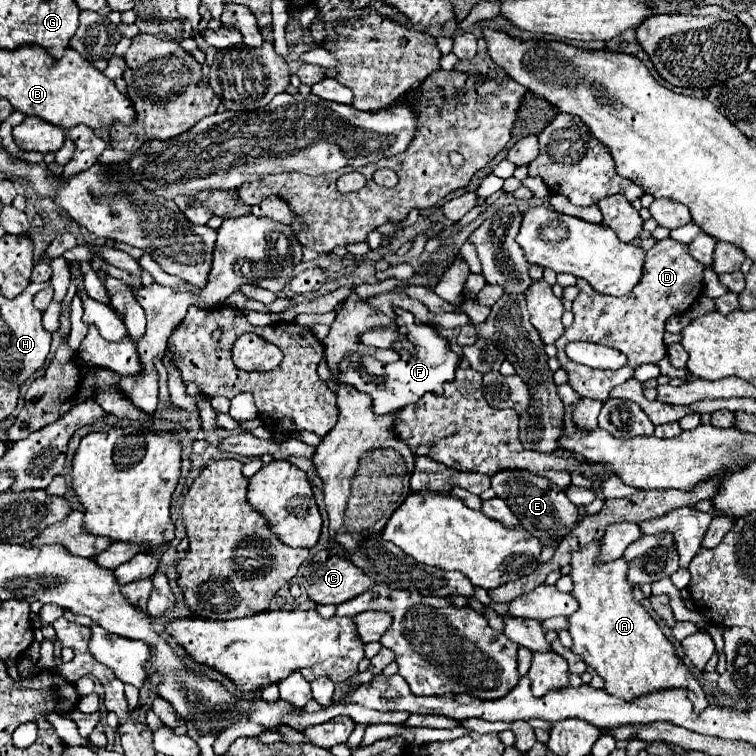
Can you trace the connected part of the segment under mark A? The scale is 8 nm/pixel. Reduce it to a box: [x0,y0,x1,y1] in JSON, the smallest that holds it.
[569,541,709,713]

